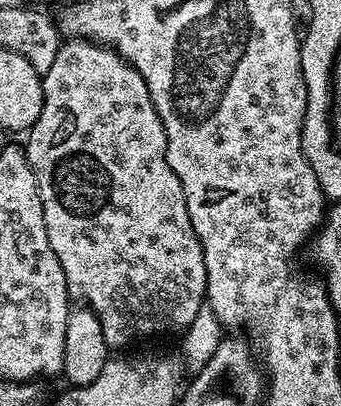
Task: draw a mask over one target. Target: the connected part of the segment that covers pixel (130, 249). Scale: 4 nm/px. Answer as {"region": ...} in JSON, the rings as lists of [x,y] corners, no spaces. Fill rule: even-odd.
{"region":[[[69,38],[62,43],[59,54],[55,54],[51,70],[42,75],[41,85],[45,95],[43,110],[32,128],[28,129],[29,141],[24,141],[23,147],[39,186],[47,238],[51,242],[51,250],[55,250],[55,258],[59,258],[59,266],[63,266],[70,297],[77,299],[78,296],[81,299],[78,301],[83,302],[84,307],[91,309],[99,318],[99,326],[103,326],[103,338],[111,350],[125,350],[132,340],[141,340],[144,336],[161,336],[164,332],[184,334],[200,308],[207,304],[207,266],[203,262],[201,243],[191,226],[191,214],[187,214],[187,198],[183,194],[183,186],[179,178],[175,178],[167,162],[167,134],[151,102],[151,94],[147,94],[147,82],[143,82],[139,73],[112,48],[94,44],[92,40]]]}

